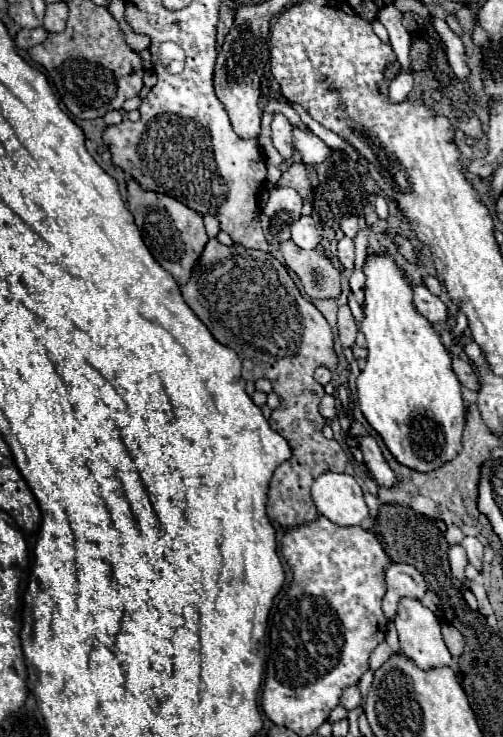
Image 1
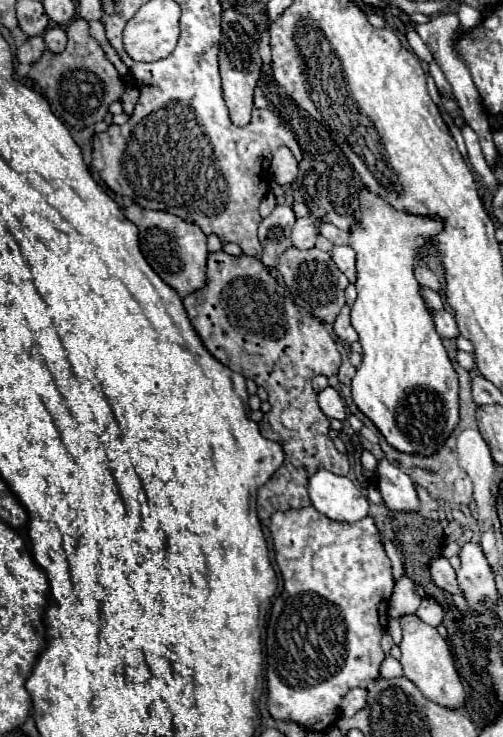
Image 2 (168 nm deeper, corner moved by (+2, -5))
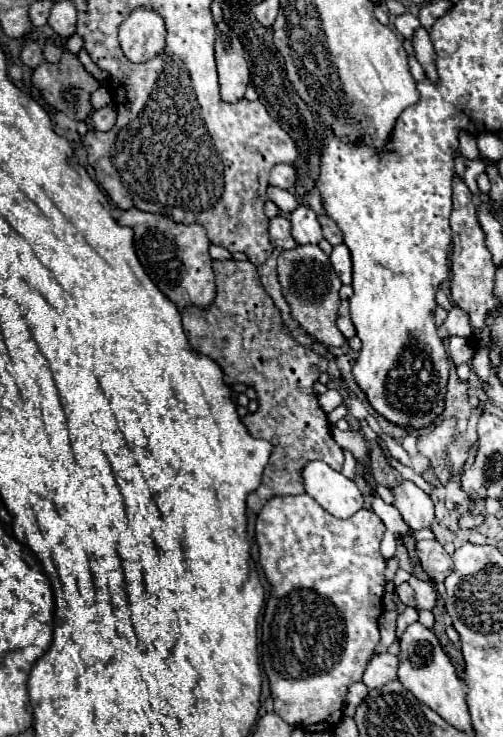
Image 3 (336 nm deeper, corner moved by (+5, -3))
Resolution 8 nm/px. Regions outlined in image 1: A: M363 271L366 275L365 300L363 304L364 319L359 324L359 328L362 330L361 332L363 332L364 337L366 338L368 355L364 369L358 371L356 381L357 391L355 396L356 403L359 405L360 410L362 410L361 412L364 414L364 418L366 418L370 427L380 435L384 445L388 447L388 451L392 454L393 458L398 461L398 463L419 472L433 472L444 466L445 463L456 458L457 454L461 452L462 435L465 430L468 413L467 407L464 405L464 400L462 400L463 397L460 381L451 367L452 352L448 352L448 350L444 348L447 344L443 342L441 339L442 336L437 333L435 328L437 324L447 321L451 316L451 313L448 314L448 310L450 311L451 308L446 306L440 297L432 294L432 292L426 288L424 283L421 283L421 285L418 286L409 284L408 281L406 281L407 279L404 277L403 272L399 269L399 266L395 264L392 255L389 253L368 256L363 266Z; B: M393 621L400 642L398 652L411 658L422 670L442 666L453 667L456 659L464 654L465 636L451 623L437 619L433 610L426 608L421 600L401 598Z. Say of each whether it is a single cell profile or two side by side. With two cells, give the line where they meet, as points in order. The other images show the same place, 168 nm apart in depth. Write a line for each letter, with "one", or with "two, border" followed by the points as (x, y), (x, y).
A: two, border (411, 285), (411, 302), (415, 309), (434, 326)
B: two, border (441, 622), (440, 635), (454, 661)

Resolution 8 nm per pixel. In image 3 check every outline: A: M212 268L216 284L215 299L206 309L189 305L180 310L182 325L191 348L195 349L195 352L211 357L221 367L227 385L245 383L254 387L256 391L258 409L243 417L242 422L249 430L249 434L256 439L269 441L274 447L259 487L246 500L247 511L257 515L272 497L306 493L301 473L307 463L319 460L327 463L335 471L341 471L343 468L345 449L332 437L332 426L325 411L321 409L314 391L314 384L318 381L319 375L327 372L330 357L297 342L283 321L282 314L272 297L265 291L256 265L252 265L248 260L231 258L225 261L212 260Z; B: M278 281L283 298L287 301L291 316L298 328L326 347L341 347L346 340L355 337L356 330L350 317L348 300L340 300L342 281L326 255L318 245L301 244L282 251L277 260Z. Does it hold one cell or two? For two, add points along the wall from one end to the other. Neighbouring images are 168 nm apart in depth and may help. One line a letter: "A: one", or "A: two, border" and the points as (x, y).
A: one
B: two, border (340, 300), (335, 322), (336, 327), (346, 339)

